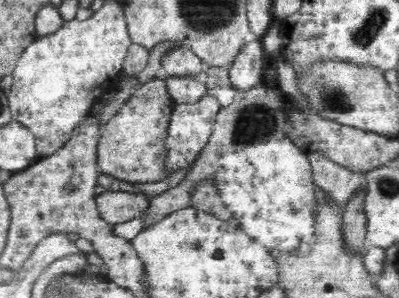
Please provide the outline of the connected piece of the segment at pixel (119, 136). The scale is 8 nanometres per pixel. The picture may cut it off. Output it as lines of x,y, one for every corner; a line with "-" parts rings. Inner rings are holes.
157,78
148,81
145,85
141,85
141,87
137,90
137,93
134,96
130,96
130,100
126,101
126,104
117,112
117,115
114,115
108,123
106,123
105,127
102,129
101,137
98,139
98,153
97,153
97,164
102,174
108,174
115,179
132,183
134,185
140,185
144,183
155,183
163,181
168,175
170,175
169,171
167,171
167,165
165,165
167,158
167,149
165,148
165,137
167,134
168,127
170,125
170,119
174,109
177,107
177,103
170,97
167,91
167,86
164,80
160,80

